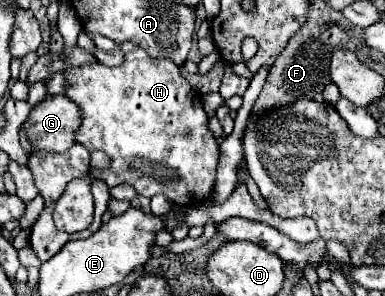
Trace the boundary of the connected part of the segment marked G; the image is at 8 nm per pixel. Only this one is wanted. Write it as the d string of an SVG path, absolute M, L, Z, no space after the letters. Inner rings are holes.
M67 96L39 102L23 124L33 150L67 152L75 144L75 132L81 126L79 110Z

